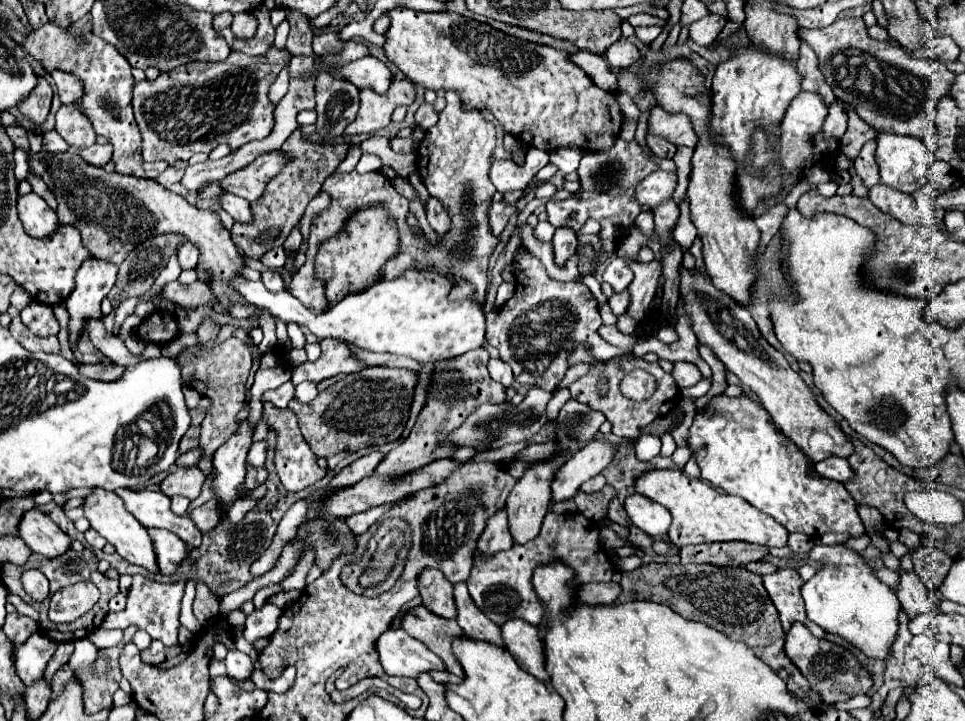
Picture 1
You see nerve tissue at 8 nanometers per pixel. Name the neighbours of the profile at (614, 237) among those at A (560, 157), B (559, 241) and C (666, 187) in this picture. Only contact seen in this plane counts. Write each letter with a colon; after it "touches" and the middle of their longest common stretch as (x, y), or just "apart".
A: touches (579, 162)
B: touches (567, 226)
C: touches (638, 183)

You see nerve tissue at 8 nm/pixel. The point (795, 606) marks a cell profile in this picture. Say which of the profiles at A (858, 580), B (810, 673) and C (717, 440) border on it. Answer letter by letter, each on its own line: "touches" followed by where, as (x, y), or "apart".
A: touches (807, 612)
B: touches (807, 627)
C: apart

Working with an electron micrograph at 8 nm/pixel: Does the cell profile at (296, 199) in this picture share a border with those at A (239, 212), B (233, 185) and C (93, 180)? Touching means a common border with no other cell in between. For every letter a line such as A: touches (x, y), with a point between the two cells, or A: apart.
A: touches (252, 216)
B: touches (271, 179)
C: touches (232, 240)

